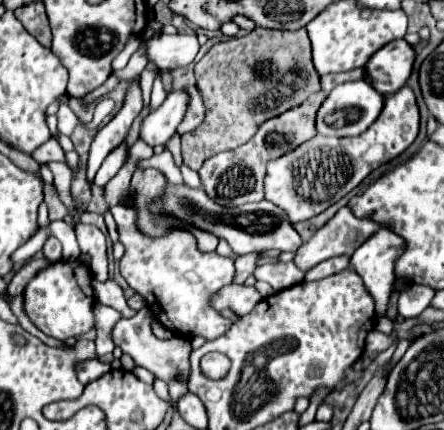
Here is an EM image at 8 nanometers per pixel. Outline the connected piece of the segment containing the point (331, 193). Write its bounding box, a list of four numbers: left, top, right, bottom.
[265,86,419,222]

